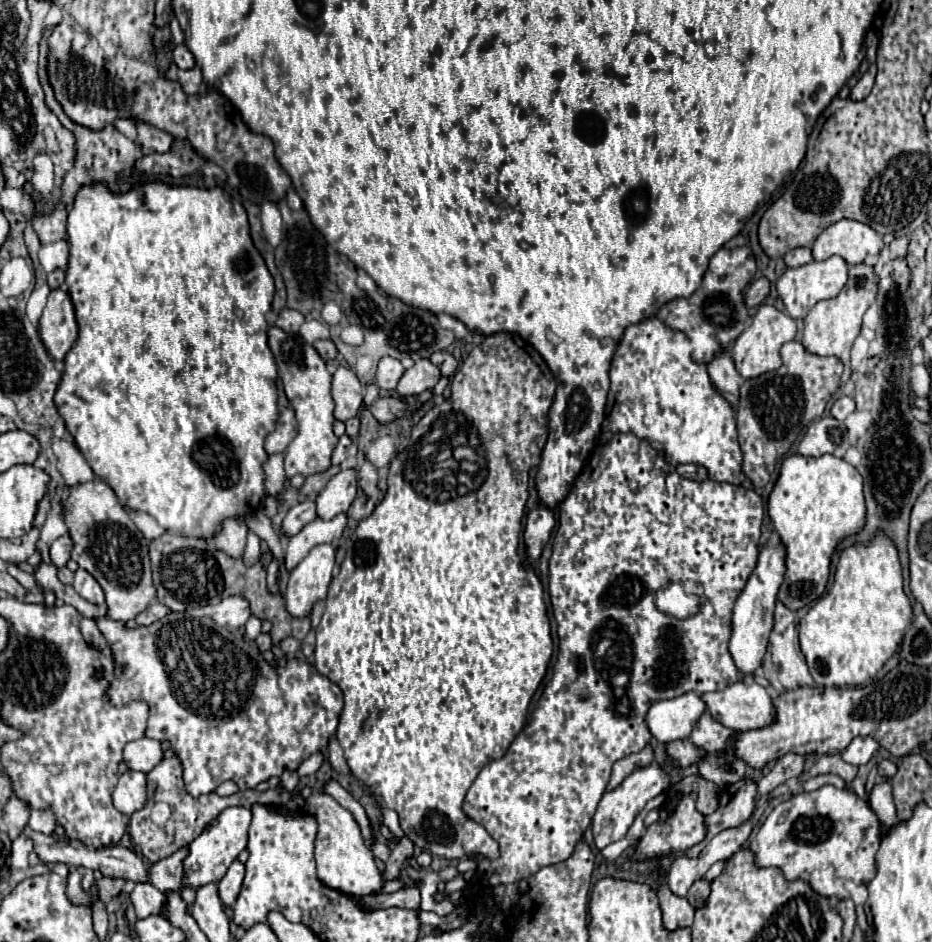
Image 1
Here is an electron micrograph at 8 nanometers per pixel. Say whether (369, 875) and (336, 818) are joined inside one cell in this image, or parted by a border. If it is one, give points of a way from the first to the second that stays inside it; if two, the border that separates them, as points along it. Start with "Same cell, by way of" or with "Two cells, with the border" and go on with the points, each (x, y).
Same cell, by way of (344, 848)

